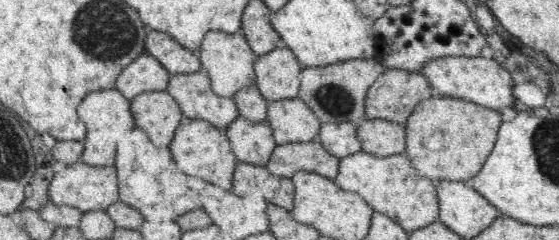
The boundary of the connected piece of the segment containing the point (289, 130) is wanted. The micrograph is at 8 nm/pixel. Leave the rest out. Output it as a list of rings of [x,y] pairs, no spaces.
[[[298,97],[295,99],[281,99],[269,101],[267,105],[267,123],[273,130],[276,145],[287,143],[309,142],[317,139],[321,122],[315,112]]]

